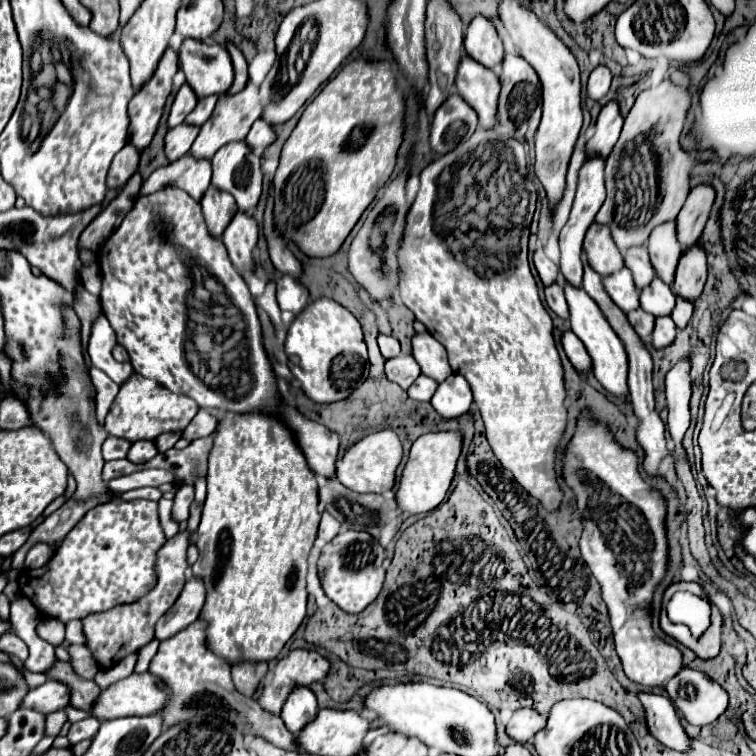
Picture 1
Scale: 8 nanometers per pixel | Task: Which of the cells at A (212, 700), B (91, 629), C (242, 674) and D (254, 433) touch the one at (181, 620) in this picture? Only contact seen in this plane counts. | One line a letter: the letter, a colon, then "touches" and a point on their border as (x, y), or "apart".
A: touches (179, 631)
B: touches (169, 607)
C: apart
D: touches (205, 592)

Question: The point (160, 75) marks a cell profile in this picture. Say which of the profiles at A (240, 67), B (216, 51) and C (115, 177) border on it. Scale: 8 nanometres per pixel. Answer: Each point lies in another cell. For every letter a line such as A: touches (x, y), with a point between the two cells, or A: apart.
A: apart
B: touches (178, 58)
C: touches (134, 147)

